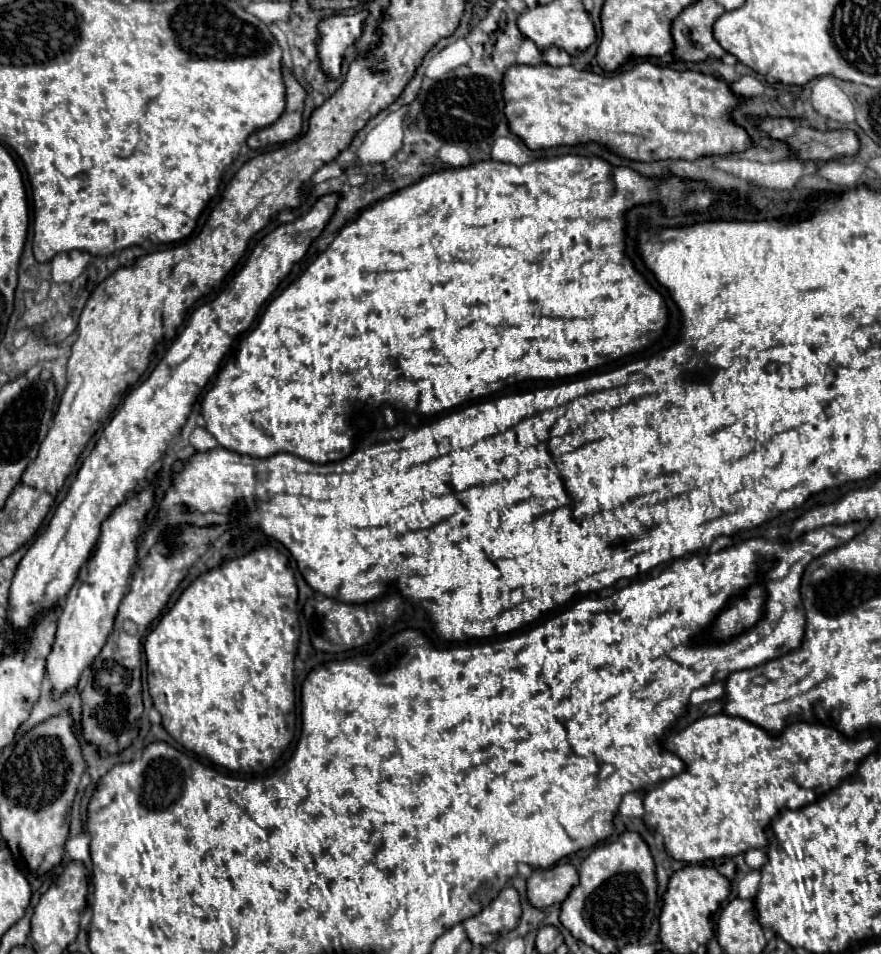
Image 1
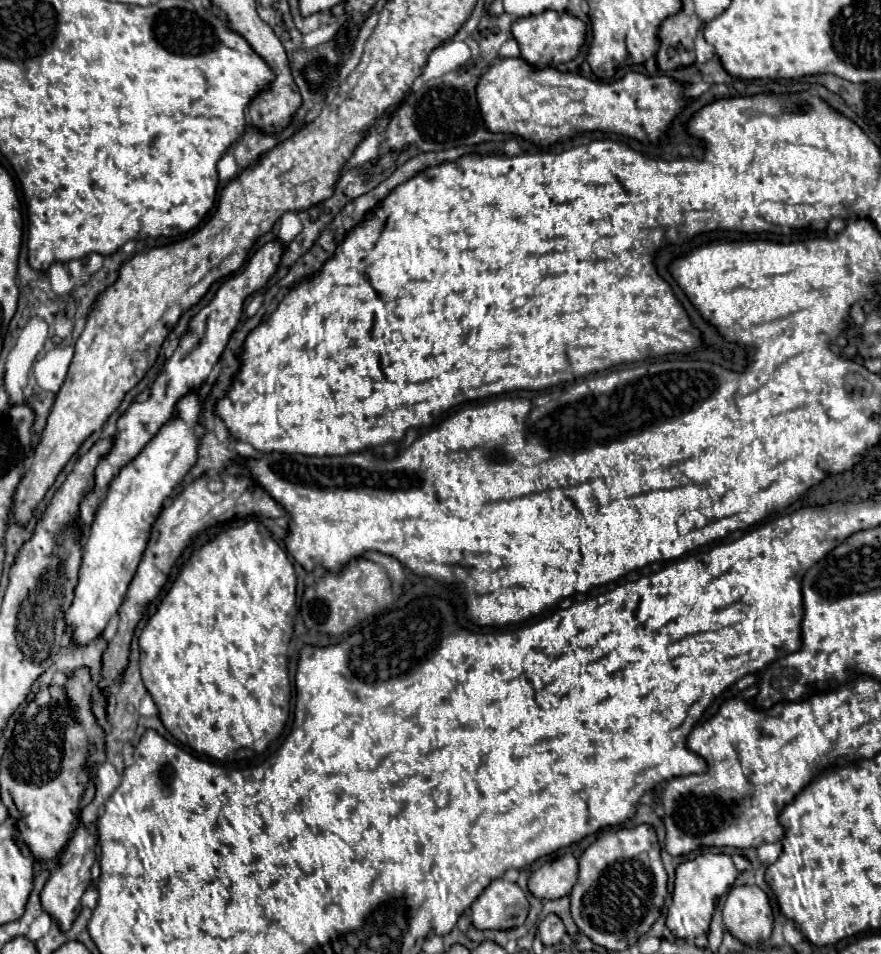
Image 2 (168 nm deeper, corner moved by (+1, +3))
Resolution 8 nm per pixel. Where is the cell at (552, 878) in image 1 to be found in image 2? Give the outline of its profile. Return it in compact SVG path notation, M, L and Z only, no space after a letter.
M564 854L552 862L540 866L528 880L528 890L536 898L562 898L568 896L578 878L578 860L572 854Z

